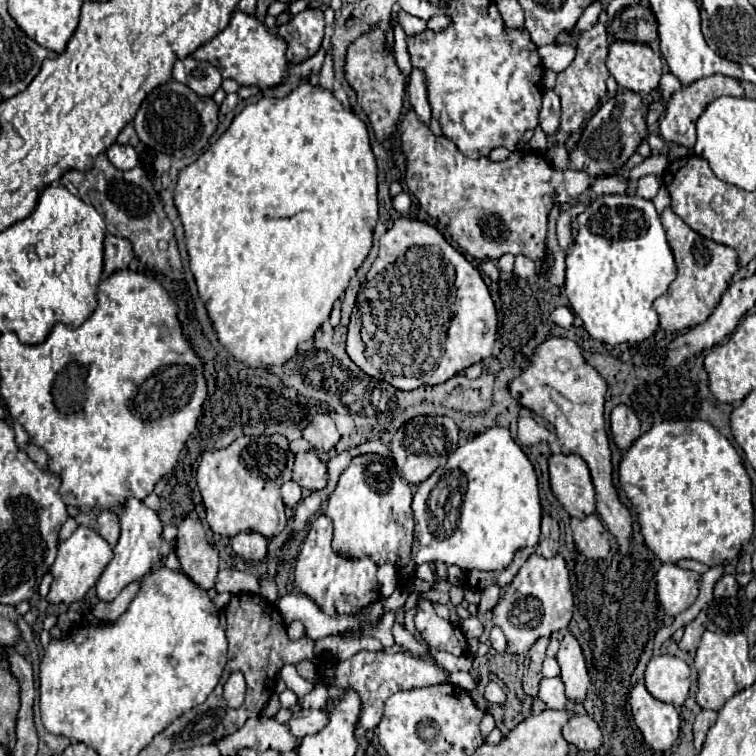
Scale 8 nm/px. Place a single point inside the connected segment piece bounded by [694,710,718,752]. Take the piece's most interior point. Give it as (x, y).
(706, 719)

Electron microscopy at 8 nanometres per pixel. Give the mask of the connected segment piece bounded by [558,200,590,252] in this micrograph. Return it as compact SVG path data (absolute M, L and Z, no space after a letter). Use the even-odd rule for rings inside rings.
M585 201L577 204L574 208L566 210L566 212L560 212L560 218L558 218L558 244L560 244L560 250L566 252L570 240L572 240L572 232L570 232L570 222L576 214L580 214L580 210L585 210L586 206L590 204L590 201Z

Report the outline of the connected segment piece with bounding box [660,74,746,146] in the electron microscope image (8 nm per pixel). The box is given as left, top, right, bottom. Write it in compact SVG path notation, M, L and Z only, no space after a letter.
M714 74L708 78L700 78L696 82L692 82L690 86L680 88L676 94L672 94L672 98L668 100L666 106L666 116L660 120L660 136L670 142L670 144L682 144L682 146L694 146L696 144L696 122L700 118L700 114L720 96L730 94L730 96L746 96L740 80L724 76L724 74Z

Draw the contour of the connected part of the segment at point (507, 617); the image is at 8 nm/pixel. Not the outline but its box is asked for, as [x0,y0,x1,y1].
[492,554,574,656]

